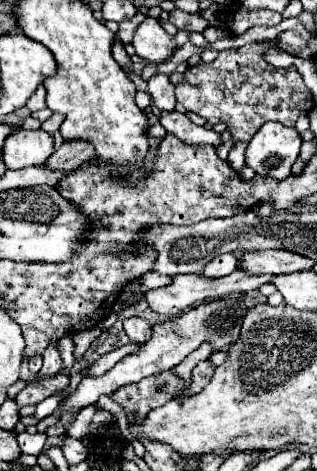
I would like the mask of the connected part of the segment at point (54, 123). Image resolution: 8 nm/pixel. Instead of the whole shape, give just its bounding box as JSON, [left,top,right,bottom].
[42,113,64,149]

